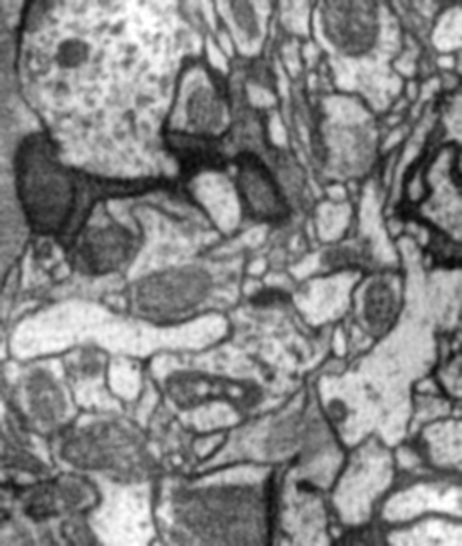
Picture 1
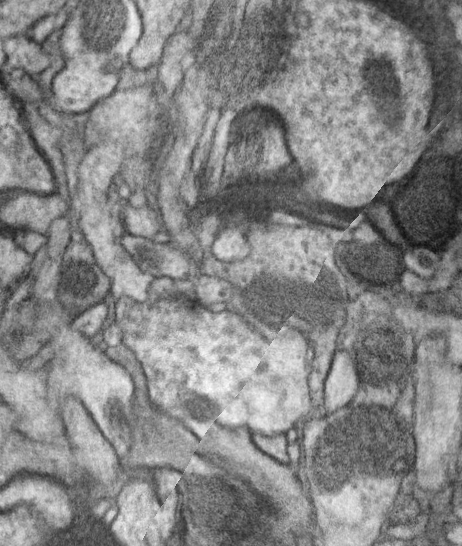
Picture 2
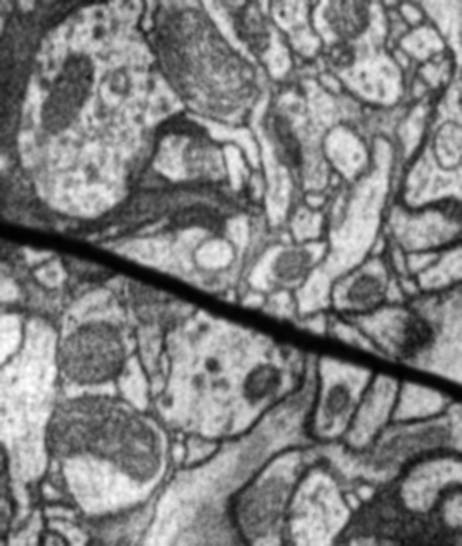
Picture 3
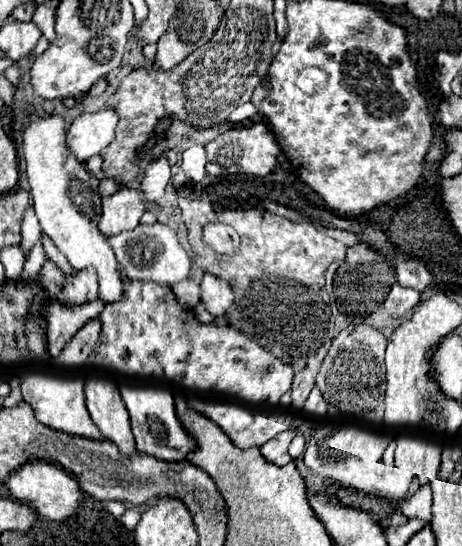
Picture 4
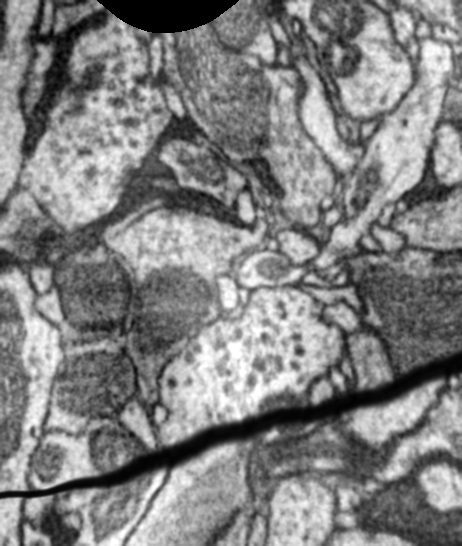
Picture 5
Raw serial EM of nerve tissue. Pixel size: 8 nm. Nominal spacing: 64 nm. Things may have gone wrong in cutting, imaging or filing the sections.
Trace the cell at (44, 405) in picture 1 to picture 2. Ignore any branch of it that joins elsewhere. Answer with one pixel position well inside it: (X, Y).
(406, 406)

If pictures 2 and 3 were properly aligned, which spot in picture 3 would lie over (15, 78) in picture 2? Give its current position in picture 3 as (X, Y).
(438, 63)

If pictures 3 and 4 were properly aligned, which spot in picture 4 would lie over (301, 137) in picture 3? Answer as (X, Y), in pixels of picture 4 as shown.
(135, 126)

